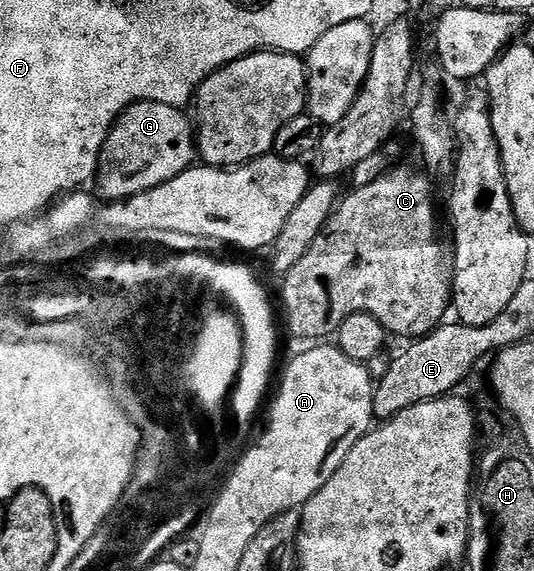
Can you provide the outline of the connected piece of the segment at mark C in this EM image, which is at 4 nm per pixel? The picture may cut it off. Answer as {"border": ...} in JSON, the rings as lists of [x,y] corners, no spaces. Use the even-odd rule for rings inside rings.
{"border":[[[396,168],[384,175],[383,178],[374,180],[374,184],[366,184],[365,186],[356,186],[353,194],[343,195],[342,201],[337,205],[336,209],[328,218],[328,222],[324,225],[324,229],[320,231],[320,235],[314,240],[314,244],[310,244],[310,248],[306,252],[306,256],[302,256],[302,260],[298,260],[298,264],[294,264],[294,268],[290,268],[288,274],[283,275],[284,291],[281,292],[280,298],[284,301],[284,322],[288,325],[288,330],[296,338],[316,338],[312,340],[324,340],[327,336],[335,335],[336,329],[342,324],[342,320],[346,320],[346,316],[351,314],[369,314],[374,316],[374,320],[378,320],[378,324],[382,324],[389,335],[400,338],[408,338],[404,340],[415,340],[417,338],[425,338],[431,330],[435,330],[437,326],[445,321],[444,313],[449,313],[450,303],[452,300],[452,275],[454,273],[454,258],[442,243],[436,239],[436,206],[432,203],[432,186],[427,173],[415,174],[412,170],[404,170],[405,168]]]}

